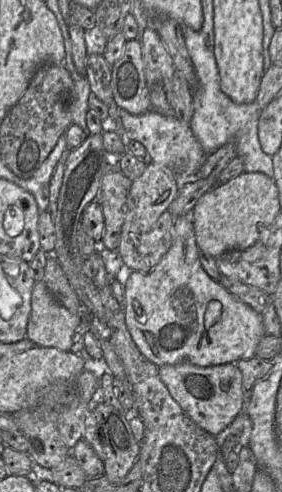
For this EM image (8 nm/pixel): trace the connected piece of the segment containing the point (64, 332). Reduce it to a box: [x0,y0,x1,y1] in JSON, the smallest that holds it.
[26,281,82,351]

